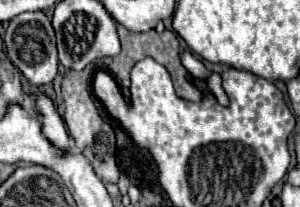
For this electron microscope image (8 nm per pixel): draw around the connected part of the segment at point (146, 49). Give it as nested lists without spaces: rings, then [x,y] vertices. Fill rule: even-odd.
[[[119,26],[119,36],[121,36],[121,54],[119,56],[113,56],[113,58],[103,58],[103,66],[117,78],[117,82],[121,86],[129,86],[129,72],[131,72],[133,64],[151,56],[161,66],[165,66],[167,72],[171,74],[171,78],[175,82],[177,96],[181,96],[185,100],[193,100],[193,102],[201,100],[201,92],[187,80],[187,72],[185,72],[185,68],[179,62],[179,40],[177,40],[177,34],[175,32],[165,30],[163,34],[157,34],[155,30],[149,30],[149,32],[135,32],[133,34],[125,26]]]

